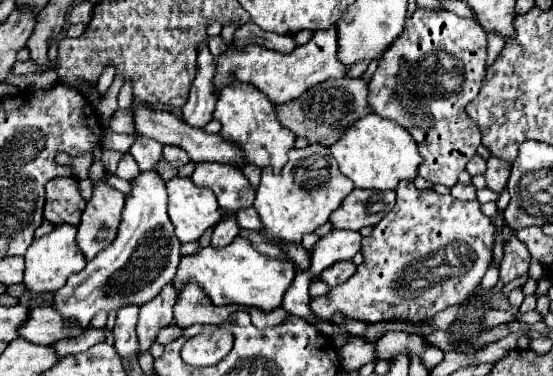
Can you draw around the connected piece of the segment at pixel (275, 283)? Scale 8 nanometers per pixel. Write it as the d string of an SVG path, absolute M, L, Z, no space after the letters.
M237 236L225 248L215 250L207 246L199 254L183 256L177 268L175 282L191 280L199 284L217 306L225 306L225 304L249 306L249 300L253 300L255 308L261 308L263 312L273 312L275 308L281 306L283 294L291 286L293 278L295 278L295 266L291 262L281 262L277 258L263 256L251 246L247 238Z

